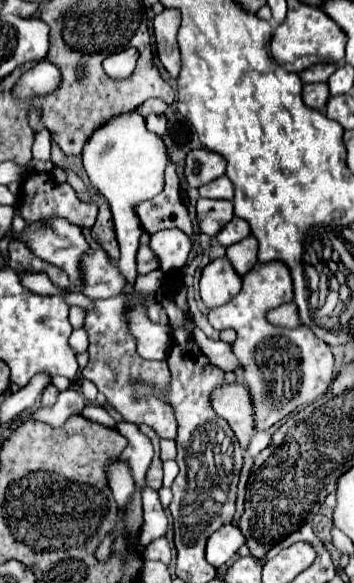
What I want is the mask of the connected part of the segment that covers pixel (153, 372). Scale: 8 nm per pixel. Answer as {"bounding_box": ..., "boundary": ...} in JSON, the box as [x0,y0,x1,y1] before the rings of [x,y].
{"bounding_box":[20,273,176,439],"boundary":[[[20,273],[22,285],[26,285],[26,289],[38,293],[38,295],[60,295],[66,299],[68,305],[80,305],[88,311],[86,321],[84,321],[84,329],[88,331],[90,337],[90,361],[86,365],[86,369],[82,369],[82,375],[86,379],[90,379],[100,393],[106,395],[108,403],[124,417],[124,421],[136,423],[136,425],[150,425],[156,429],[156,433],[164,439],[174,439],[176,437],[176,419],[174,419],[174,409],[170,409],[170,405],[166,405],[166,401],[162,401],[160,397],[142,397],[142,401],[138,401],[134,397],[134,385],[136,383],[148,383],[152,385],[156,391],[166,391],[168,383],[170,383],[170,371],[168,371],[168,363],[164,361],[144,361],[142,357],[138,357],[136,347],[134,347],[134,339],[128,335],[128,325],[124,321],[124,311],[126,311],[126,297],[118,295],[112,299],[104,299],[104,301],[90,301],[88,297],[84,297],[80,291],[72,291],[72,293],[64,293],[58,291],[52,281],[44,275],[44,273]]]}

